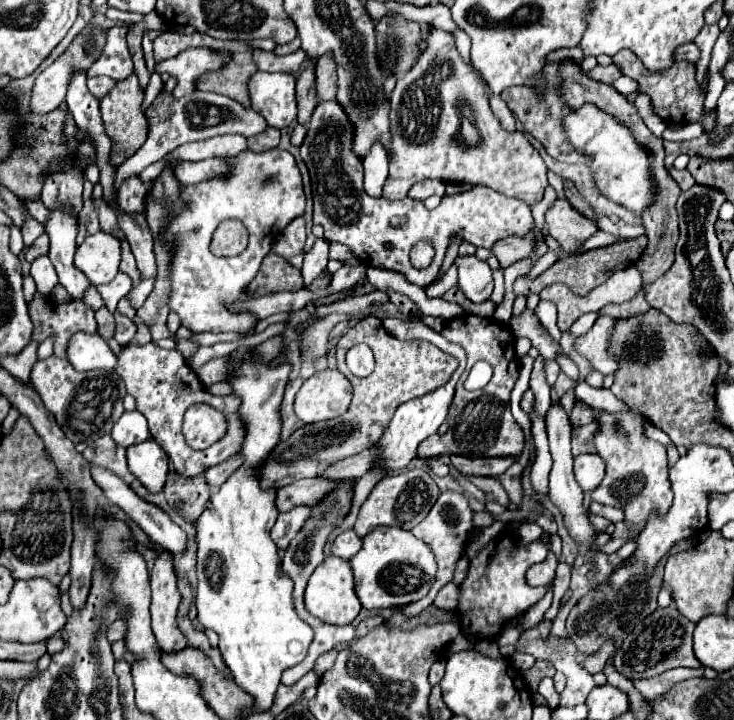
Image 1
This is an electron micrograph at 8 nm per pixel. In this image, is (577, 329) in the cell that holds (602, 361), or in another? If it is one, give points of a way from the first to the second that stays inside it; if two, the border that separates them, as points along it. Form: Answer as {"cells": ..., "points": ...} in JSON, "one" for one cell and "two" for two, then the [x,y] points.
{"cells":"two","points":[[576,338],[587,334],[600,315]]}

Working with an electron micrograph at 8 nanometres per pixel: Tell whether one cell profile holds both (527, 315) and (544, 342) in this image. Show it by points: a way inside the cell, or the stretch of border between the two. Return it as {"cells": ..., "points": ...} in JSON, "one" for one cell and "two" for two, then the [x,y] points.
{"cells":"one","points":[[530,331]]}

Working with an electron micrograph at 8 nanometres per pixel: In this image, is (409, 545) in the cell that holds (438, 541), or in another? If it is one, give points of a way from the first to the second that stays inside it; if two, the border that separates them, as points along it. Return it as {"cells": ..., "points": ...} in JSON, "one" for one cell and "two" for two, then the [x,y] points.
{"cells":"two","points":[[400,609],[424,599],[431,590],[432,582],[436,581],[438,571],[433,550],[423,540],[417,539],[411,531]]}

